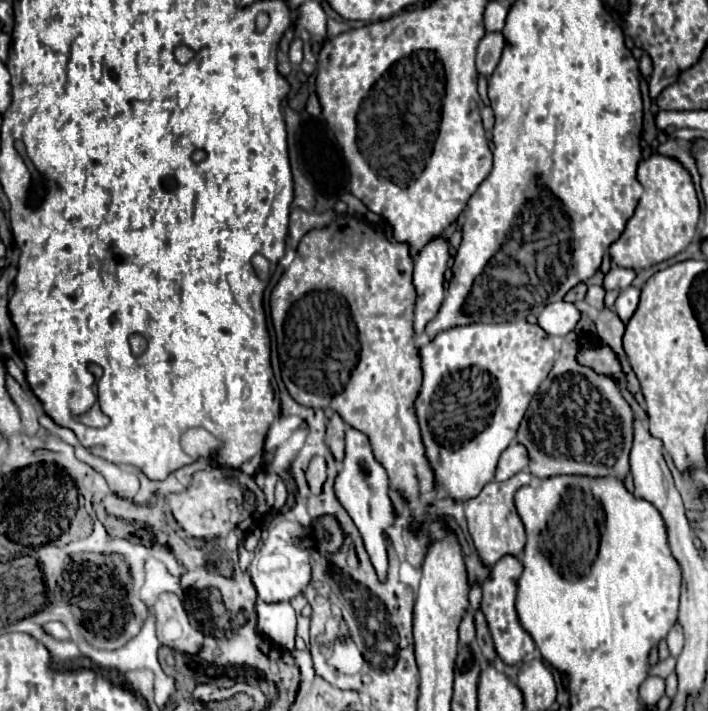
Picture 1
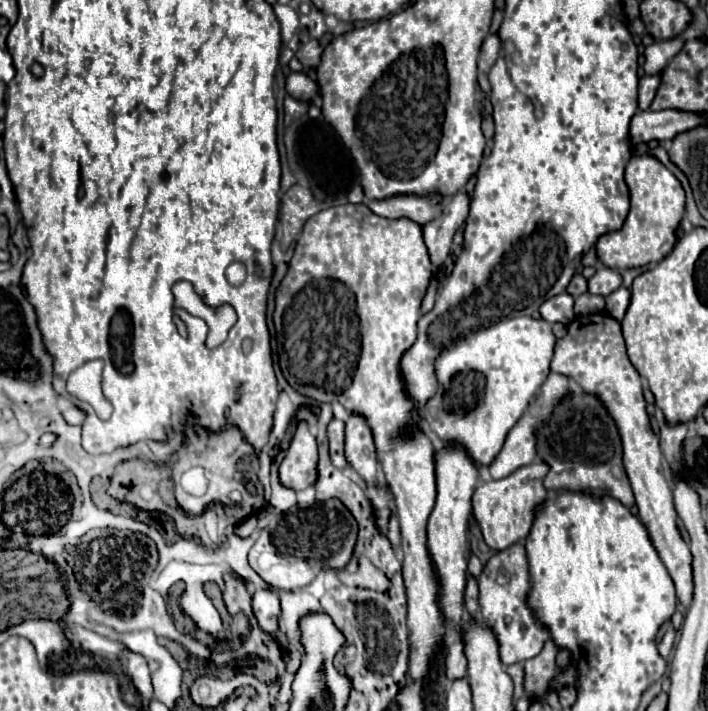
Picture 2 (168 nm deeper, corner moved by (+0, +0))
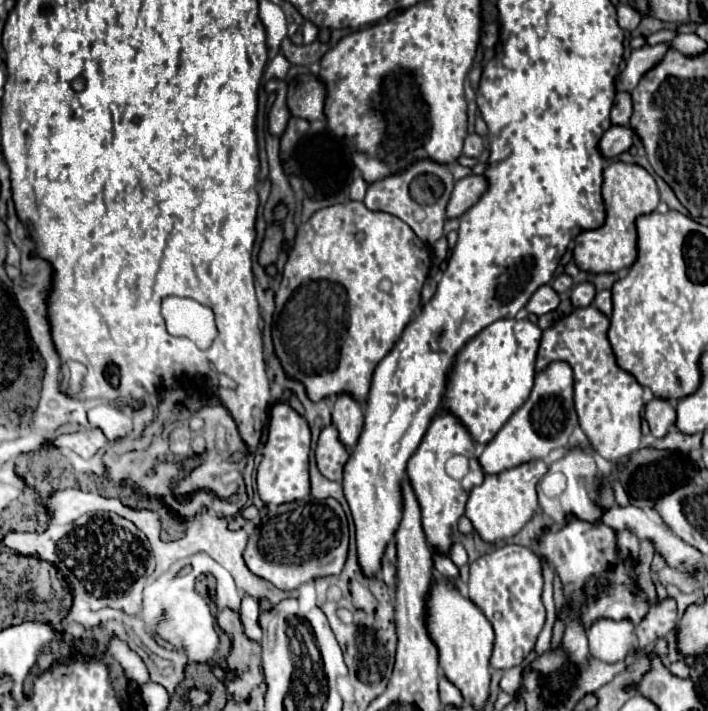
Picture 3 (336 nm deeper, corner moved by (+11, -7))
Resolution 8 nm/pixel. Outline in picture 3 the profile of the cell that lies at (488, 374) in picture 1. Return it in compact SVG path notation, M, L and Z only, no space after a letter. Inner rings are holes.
M500 319L492 325L488 325L484 331L480 331L474 339L470 339L464 349L456 355L454 367L450 369L448 381L446 381L446 391L444 391L444 399L442 399L442 411L452 413L470 433L470 437L474 439L474 443L480 445L488 445L494 435L502 429L502 425L510 419L510 415L524 405L524 401L528 399L532 385L534 385L534 363L536 363L536 353L540 347L540 339L542 339L542 331L538 325L534 325L528 319Z

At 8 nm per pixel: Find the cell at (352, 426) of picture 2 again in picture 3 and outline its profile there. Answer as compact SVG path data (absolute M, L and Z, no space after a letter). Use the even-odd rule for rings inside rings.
M340 395L332 409L332 425L338 429L340 443L354 449L364 429L364 409L350 395Z

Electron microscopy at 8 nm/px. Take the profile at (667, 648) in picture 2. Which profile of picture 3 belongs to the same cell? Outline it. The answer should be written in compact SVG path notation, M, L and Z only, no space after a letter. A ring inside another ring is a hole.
M672 599L652 605L648 615L640 621L640 627L636 629L638 647L646 651L656 639L666 637L672 631L674 623L676 623L676 603Z

